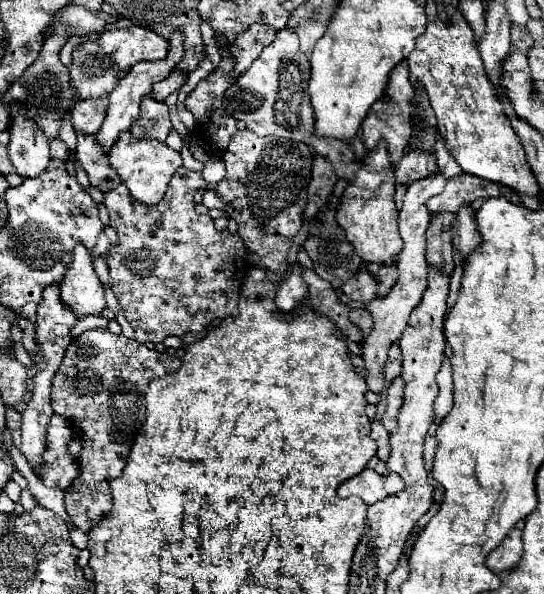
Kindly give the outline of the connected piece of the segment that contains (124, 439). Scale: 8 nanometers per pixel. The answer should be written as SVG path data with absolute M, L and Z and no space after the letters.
M89 329L81 333L73 343L67 347L61 367L57 369L53 383L51 383L51 407L55 413L63 415L73 427L77 437L83 439L83 449L79 453L81 459L81 475L77 483L73 483L71 493L65 493L65 511L81 531L89 531L91 527L101 521L105 513L111 509L111 489L109 483L121 475L129 449L133 445L133 437L137 429L141 429L145 421L145 389L153 377L165 377L179 369L181 359L177 355L159 353L155 349L147 349L139 341L131 341L125 335L113 335L107 329Z

